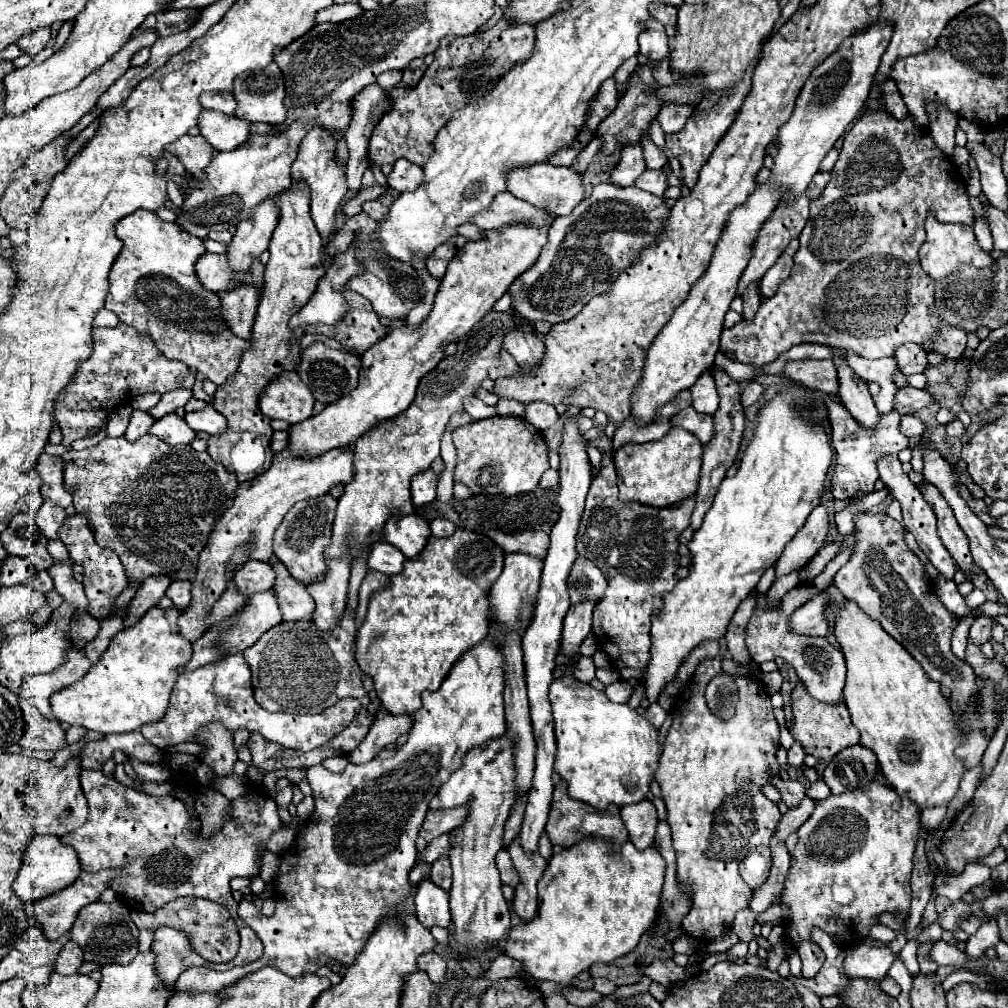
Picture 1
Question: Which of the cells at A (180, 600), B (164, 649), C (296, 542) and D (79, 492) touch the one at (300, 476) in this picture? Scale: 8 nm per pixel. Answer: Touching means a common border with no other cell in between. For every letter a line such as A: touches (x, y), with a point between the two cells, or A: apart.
A: touches (191, 597)
B: touches (181, 631)
C: touches (287, 512)
D: touches (213, 529)

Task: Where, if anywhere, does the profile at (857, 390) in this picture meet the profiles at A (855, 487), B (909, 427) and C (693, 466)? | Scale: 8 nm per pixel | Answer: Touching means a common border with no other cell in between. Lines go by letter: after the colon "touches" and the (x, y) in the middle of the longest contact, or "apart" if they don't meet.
A: touches (857, 421)
B: apart
C: apart

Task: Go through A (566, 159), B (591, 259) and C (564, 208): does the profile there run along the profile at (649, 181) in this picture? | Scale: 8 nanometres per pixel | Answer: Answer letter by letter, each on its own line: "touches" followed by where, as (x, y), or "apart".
A: apart
B: touches (647, 191)
C: apart

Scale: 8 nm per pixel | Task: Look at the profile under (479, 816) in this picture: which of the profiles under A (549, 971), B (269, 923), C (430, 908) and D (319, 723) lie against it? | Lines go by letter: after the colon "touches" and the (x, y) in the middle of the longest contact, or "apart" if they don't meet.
A: touches (507, 934)
B: touches (461, 765)
C: touches (449, 909)
D: apart

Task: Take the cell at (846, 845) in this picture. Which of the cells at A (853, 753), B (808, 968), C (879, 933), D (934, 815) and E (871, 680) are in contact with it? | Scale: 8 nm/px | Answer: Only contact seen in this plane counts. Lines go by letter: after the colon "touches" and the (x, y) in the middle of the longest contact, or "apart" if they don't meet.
A: touches (852, 790)
B: touches (800, 940)
C: touches (871, 927)
D: touches (919, 819)
E: touches (904, 796)

